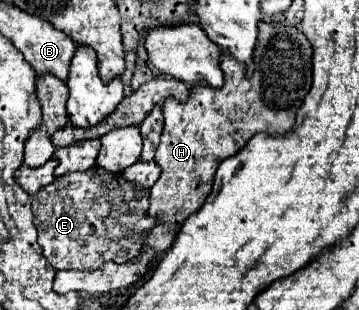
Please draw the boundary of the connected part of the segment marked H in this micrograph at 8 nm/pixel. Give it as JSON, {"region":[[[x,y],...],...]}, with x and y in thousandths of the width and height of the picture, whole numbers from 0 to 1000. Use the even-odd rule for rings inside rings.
{"region":[[[730,65],[719,97],[724,110],[708,161],[702,252],[680,239],[680,206],[669,206],[652,181],[618,168],[618,284],[540,271],[518,329],[496,329],[485,316],[457,323],[457,426],[429,503],[429,523],[451,542],[451,561],[418,606],[412,677],[412,690],[435,703],[435,729],[423,735],[423,748],[412,748],[390,826],[357,852],[295,845],[284,865],[251,877],[156,877],[145,923],[150,942],[295,948],[345,923],[368,923],[412,877],[418,852],[479,794],[518,697],[557,677],[591,613],[596,561],[618,516],[652,503],[719,426],[797,432],[813,413],[841,316],[864,290],[858,258],[869,271],[869,148],[825,84],[797,84],[774,65]]]}

